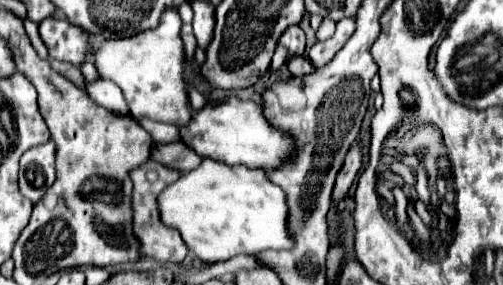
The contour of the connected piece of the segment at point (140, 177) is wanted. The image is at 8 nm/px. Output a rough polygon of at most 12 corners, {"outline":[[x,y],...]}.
{"outline":[[154,159],[134,169],[142,257],[182,263],[186,243],[160,221],[158,195],[180,177]]}

